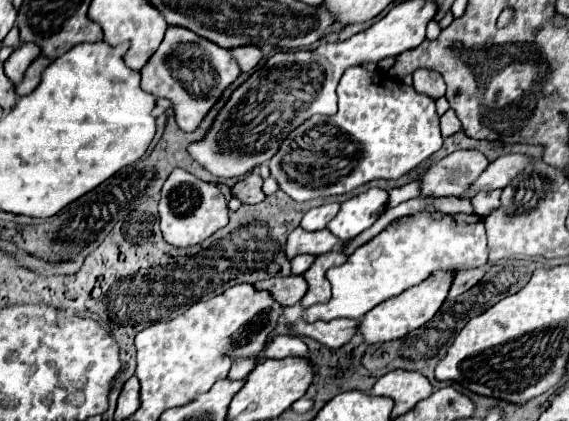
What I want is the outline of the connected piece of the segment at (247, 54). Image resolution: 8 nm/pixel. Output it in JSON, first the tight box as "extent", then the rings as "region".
{"extent":[230,45,262,71],"region":[[[254,45],[236,47],[230,53],[234,53],[234,59],[242,67],[242,71],[252,71],[262,61],[262,49],[260,47],[254,47]]]}

